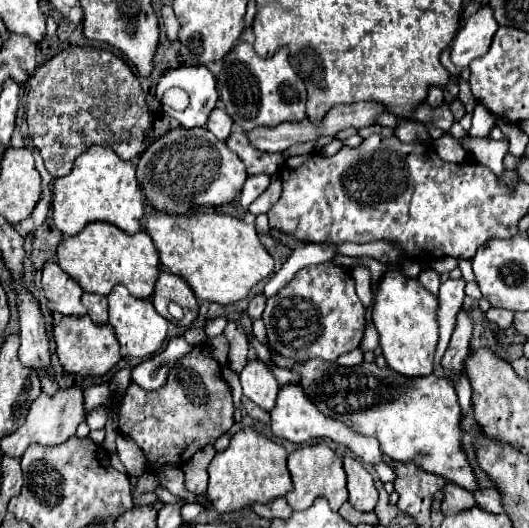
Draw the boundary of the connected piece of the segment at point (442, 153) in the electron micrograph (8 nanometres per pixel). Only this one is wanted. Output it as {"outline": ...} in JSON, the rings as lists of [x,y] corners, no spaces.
{"outline":[[[444,134],[442,138],[434,140],[434,148],[436,154],[444,160],[444,162],[464,162],[466,160],[466,150],[456,142],[456,138],[452,138],[450,134]]]}

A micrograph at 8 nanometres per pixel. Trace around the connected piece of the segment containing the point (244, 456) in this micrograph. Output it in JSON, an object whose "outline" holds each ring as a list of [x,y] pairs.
{"outline":[[[252,426],[238,430],[226,450],[216,452],[208,466],[208,496],[218,512],[232,512],[250,506],[250,502],[272,502],[292,490],[290,472],[286,468],[286,456],[282,444],[276,444],[260,436]]]}

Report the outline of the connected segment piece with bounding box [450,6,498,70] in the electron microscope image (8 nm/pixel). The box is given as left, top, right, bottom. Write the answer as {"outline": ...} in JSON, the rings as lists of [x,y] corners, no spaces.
{"outline":[[[488,6],[480,8],[474,16],[470,16],[464,28],[458,32],[456,40],[452,42],[452,52],[450,52],[452,64],[464,70],[472,60],[484,56],[490,50],[490,40],[496,32],[496,26],[498,24]]]}

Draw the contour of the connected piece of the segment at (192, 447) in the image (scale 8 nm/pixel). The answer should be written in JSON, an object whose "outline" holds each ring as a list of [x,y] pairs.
{"outline":[[[208,344],[194,346],[168,372],[166,384],[158,390],[144,390],[130,384],[116,406],[118,432],[132,438],[146,454],[150,470],[164,464],[182,466],[204,444],[226,434],[234,424],[234,406],[230,386],[222,378],[220,364],[212,358]]]}

